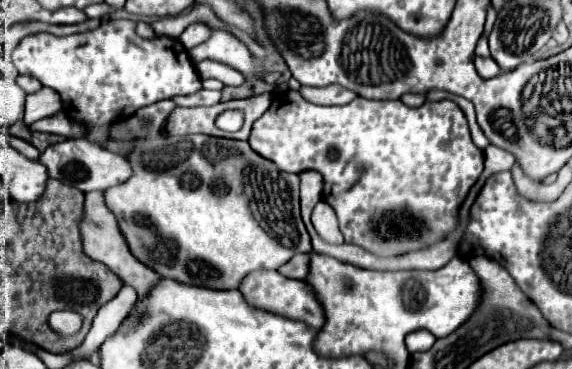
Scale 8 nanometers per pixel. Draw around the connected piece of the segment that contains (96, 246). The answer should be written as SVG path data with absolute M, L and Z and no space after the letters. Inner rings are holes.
M92 191L86 197L84 203L84 215L80 221L80 235L82 235L82 247L84 253L94 259L94 261L102 261L104 265L108 265L112 269L112 273L116 273L124 285L136 287L136 293L142 297L148 295L148 289L160 279L156 275L156 271L152 271L150 267L144 267L138 259L132 259L132 253L128 251L128 245L124 243L124 237L120 235L118 227L116 227L116 217L108 211L106 203L104 203L104 195L100 191Z

